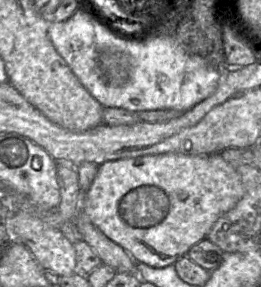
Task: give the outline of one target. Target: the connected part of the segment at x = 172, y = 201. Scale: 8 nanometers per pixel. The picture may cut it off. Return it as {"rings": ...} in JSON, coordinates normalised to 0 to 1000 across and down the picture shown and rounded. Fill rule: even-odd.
{"rings":[[[636,533],[379,575],[341,662],[314,672],[314,732],[521,913],[625,934],[782,836],[824,774],[893,728],[931,676],[920,610],[839,533]]]}

